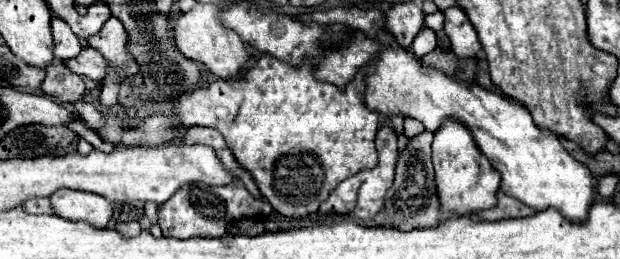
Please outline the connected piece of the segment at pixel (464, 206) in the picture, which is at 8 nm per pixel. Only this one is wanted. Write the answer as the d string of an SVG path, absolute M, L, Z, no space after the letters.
M444 118L440 128L434 132L432 162L436 170L436 186L444 212L472 214L476 210L496 206L496 192L500 188L500 174L492 168L488 158L480 152L470 130L458 120Z

